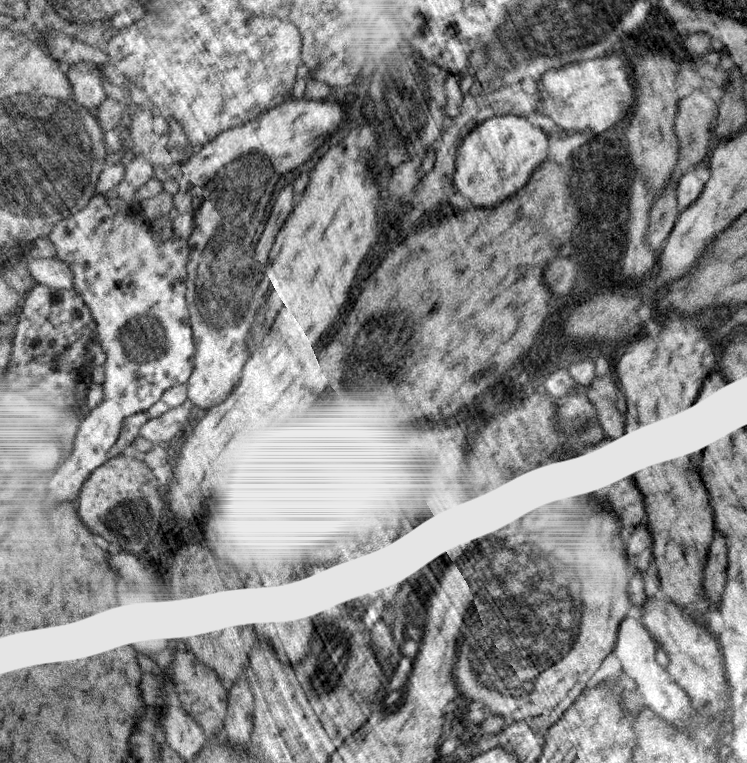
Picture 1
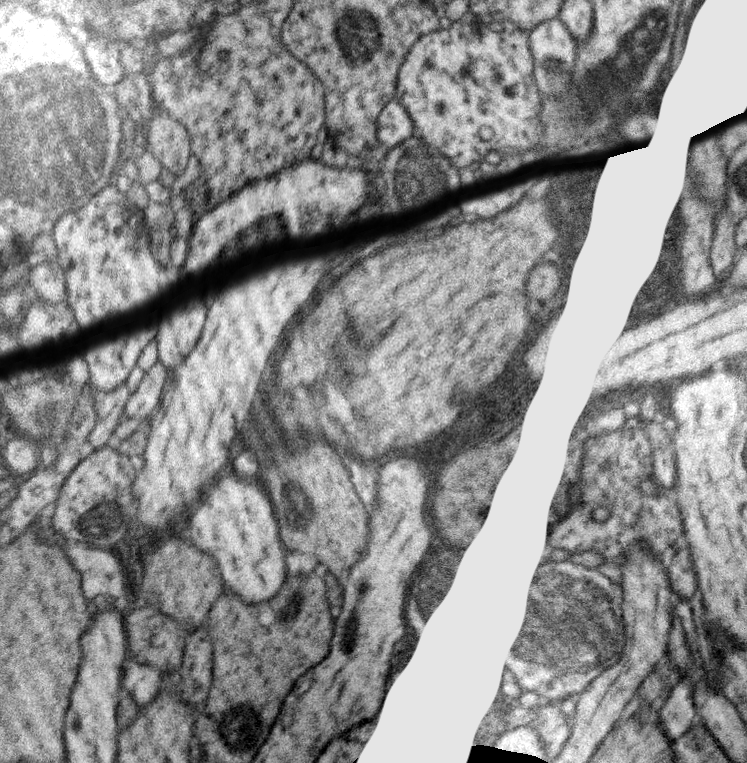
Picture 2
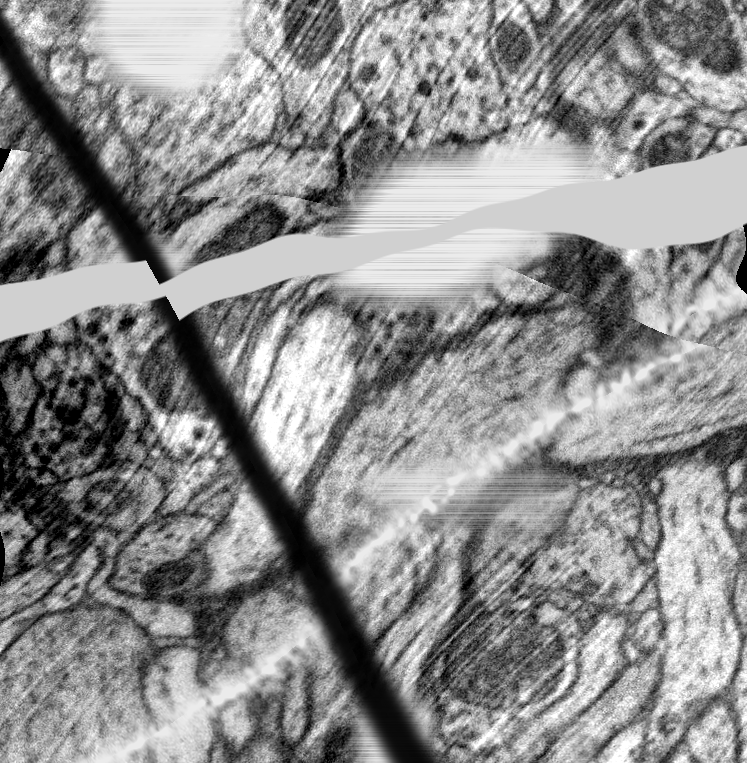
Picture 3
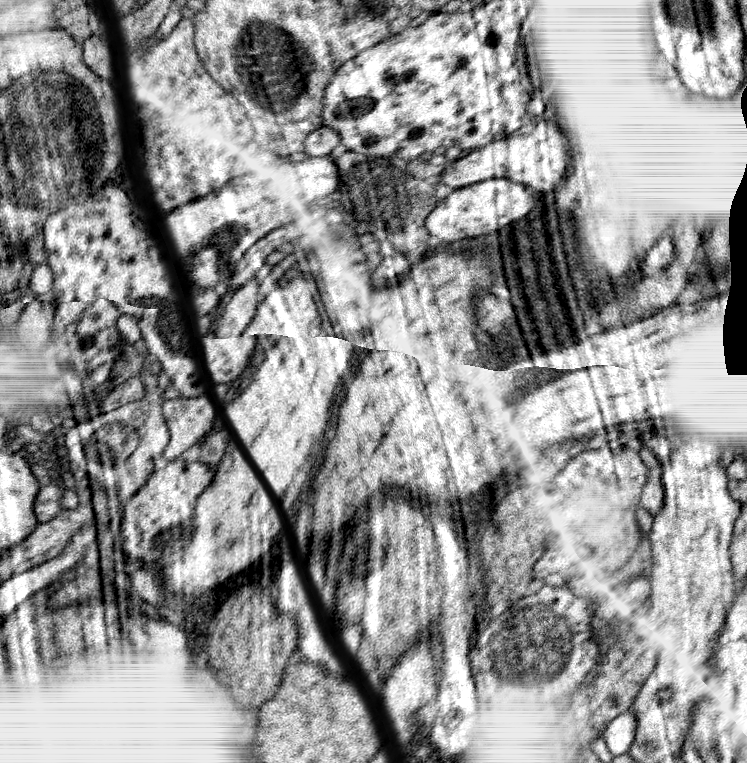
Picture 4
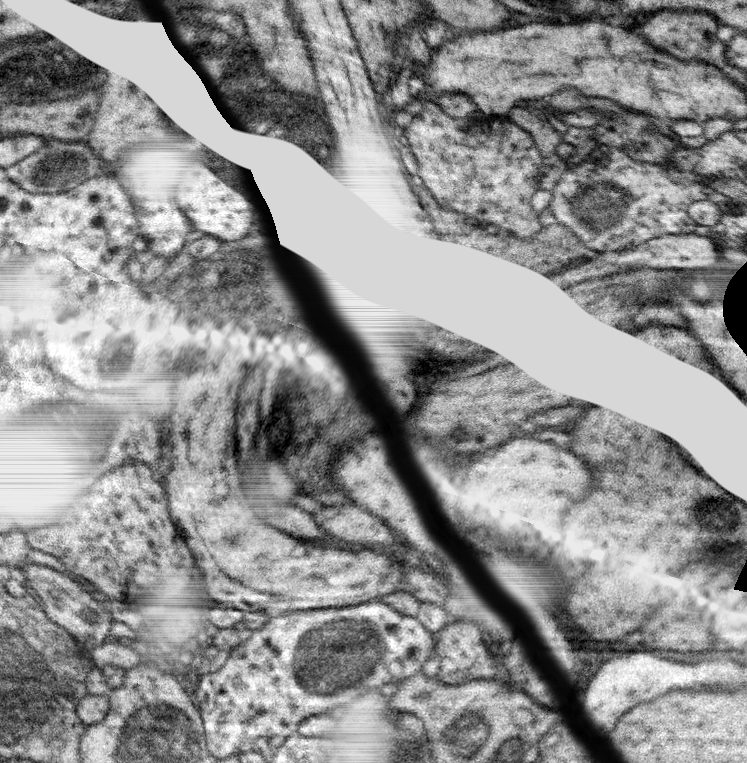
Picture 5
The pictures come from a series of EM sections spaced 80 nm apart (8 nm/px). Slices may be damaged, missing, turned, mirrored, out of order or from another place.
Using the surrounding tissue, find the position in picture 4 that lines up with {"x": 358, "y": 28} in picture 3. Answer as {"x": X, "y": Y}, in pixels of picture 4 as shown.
{"x": 337, "y": 71}

